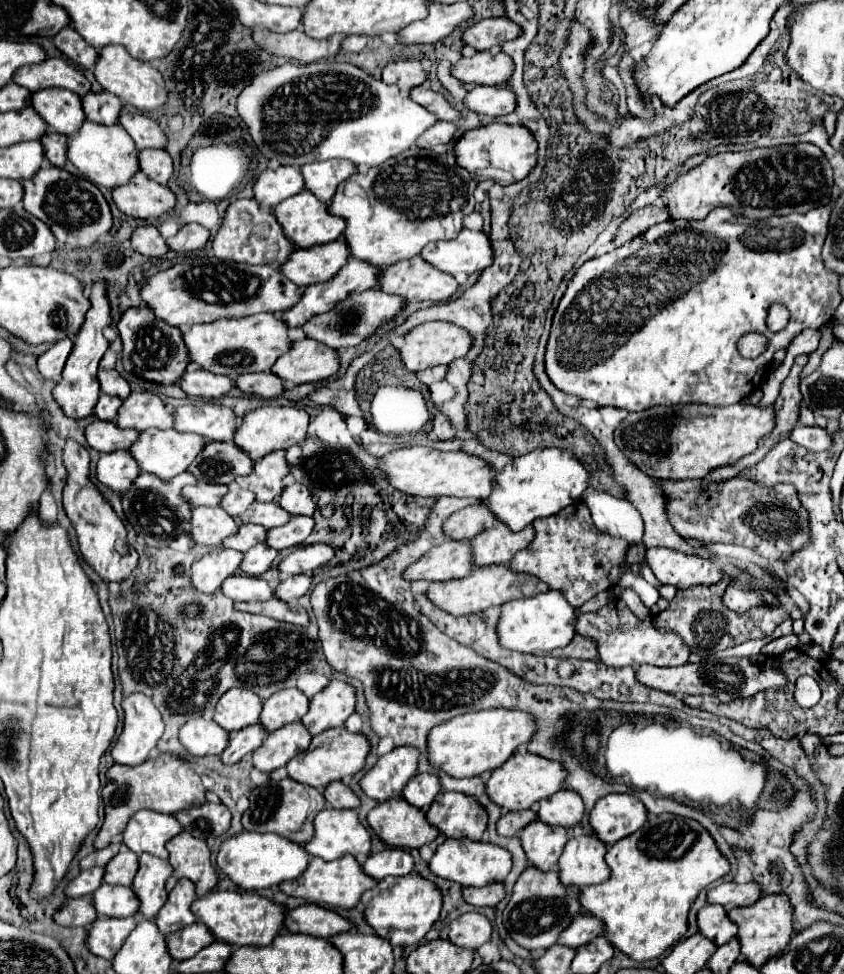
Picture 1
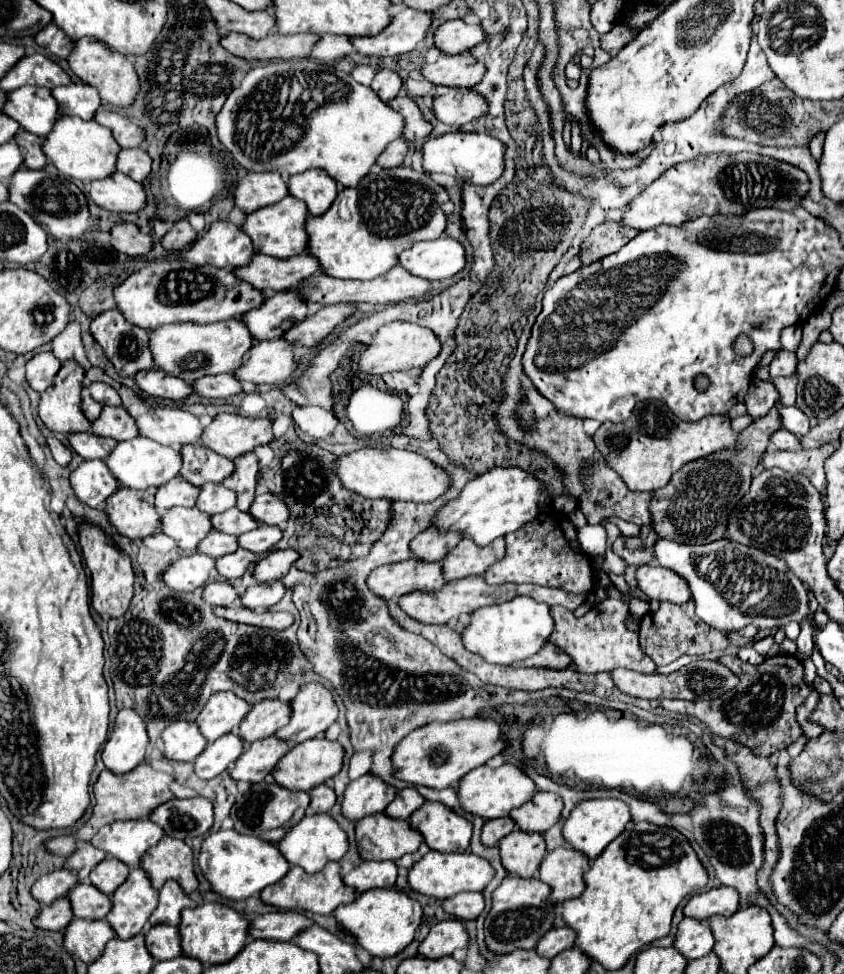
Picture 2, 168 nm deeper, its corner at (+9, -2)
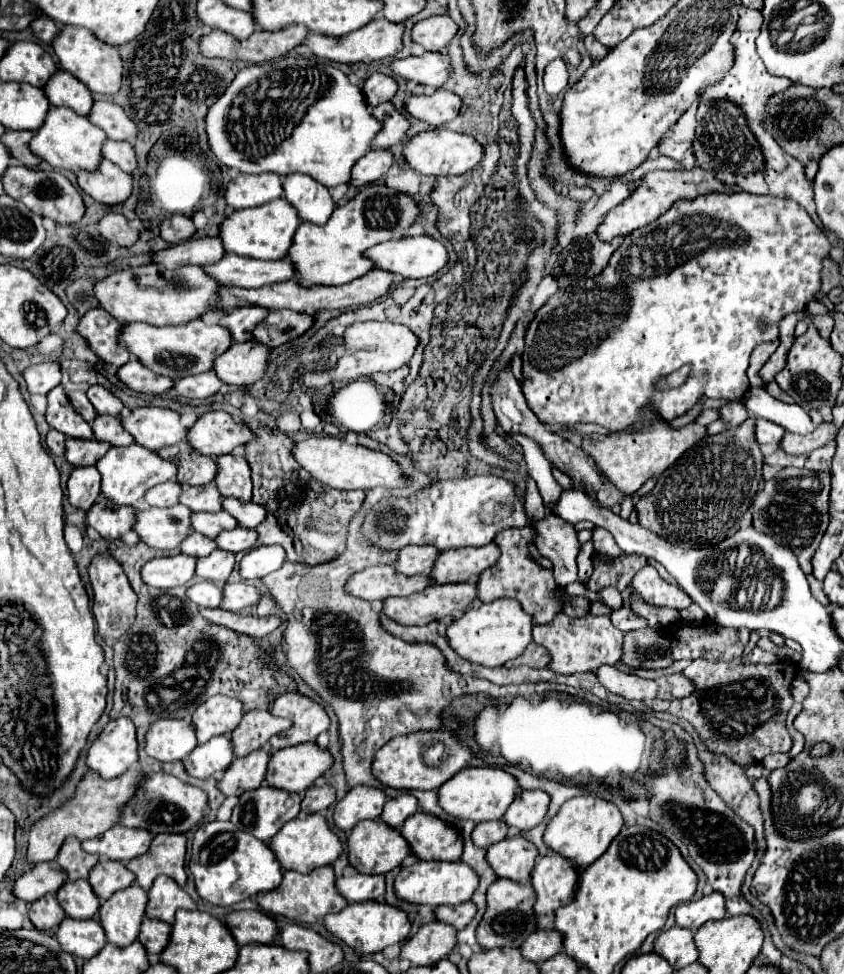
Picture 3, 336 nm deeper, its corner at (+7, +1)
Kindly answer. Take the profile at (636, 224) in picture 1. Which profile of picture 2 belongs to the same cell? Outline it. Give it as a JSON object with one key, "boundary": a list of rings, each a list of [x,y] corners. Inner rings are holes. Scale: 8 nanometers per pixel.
{"boundary":[[[600,224],[592,230],[586,242],[582,242],[578,258],[582,266],[588,266],[596,260],[602,260],[608,254],[618,252],[626,242],[630,242],[636,236],[636,230],[632,228],[618,228],[618,224]]]}

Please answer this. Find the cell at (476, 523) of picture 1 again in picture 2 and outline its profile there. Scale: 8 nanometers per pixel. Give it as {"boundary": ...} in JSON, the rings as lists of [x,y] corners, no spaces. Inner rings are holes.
{"boundary":[[[426,528],[410,542],[410,550],[418,560],[440,562],[446,556],[446,552],[450,552],[460,540],[462,536],[458,532],[440,534],[436,528]]]}

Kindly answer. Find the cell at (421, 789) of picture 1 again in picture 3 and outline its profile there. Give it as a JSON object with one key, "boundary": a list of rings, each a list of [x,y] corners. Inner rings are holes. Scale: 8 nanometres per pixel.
{"boundary":[[[402,793],[394,799],[388,799],[388,803],[384,805],[384,813],[380,815],[380,819],[396,829],[402,827],[402,823],[406,821],[406,817],[414,815],[418,811],[418,801],[412,793]]]}

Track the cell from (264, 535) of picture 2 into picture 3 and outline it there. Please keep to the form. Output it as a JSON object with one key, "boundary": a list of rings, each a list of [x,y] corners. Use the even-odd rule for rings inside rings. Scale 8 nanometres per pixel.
{"boundary":[[[236,527],[236,529],[232,529],[228,533],[220,533],[216,537],[220,549],[228,549],[234,553],[252,549],[256,545],[256,539],[258,539],[256,529],[246,529],[246,527]]]}

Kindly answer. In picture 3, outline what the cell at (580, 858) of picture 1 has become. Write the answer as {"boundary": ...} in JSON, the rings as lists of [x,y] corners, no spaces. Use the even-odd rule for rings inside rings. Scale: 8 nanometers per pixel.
{"boundary":[[[558,853],[544,855],[532,869],[532,887],[536,891],[538,927],[554,927],[554,911],[574,899],[578,869]]]}

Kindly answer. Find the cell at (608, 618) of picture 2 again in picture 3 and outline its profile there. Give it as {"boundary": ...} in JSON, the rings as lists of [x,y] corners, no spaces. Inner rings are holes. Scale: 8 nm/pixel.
{"boundary":[[[556,613],[550,623],[536,625],[532,629],[532,637],[538,645],[544,645],[550,651],[552,661],[548,667],[564,675],[596,671],[602,665],[616,665],[622,659],[624,633],[612,625],[610,615],[568,617],[566,613]]]}

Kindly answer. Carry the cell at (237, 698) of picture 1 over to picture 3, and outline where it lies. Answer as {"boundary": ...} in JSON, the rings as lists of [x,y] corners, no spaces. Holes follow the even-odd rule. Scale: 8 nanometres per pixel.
{"boundary":[[[216,695],[204,701],[192,715],[198,743],[206,743],[216,735],[230,735],[240,723],[242,713],[242,703],[226,695]]]}

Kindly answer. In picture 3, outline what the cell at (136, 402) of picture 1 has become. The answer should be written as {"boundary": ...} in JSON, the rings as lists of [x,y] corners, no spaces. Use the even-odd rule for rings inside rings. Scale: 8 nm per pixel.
{"boundary":[[[98,415],[92,421],[92,431],[98,441],[108,441],[112,445],[130,445],[134,443],[132,435],[122,427],[120,417],[112,415]]]}

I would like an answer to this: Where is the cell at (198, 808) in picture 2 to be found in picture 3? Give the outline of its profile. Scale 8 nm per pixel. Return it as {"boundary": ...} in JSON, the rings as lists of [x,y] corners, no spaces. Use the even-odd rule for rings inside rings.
{"boundary":[[[150,773],[142,785],[142,789],[128,801],[128,805],[122,809],[120,823],[128,827],[142,827],[150,833],[188,833],[192,827],[196,827],[206,813],[208,807],[208,795],[192,785],[182,783],[180,779],[166,775],[166,773]]]}

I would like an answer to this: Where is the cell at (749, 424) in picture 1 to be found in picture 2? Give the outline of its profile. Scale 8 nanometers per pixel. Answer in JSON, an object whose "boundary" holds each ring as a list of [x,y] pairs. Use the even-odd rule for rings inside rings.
{"boundary":[[[638,402],[626,422],[602,424],[592,440],[606,464],[632,492],[652,492],[666,486],[670,476],[686,462],[698,460],[722,448],[732,448],[738,434],[732,432],[728,416],[706,416],[696,422],[684,422],[678,420],[666,406],[656,406],[656,402]]]}

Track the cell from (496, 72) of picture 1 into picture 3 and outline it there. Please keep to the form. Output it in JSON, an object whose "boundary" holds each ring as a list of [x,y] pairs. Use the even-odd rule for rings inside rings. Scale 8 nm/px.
{"boundary":[[[428,51],[422,57],[406,57],[392,63],[394,73],[404,79],[412,79],[422,85],[442,87],[448,81],[450,71],[450,57],[448,53]]]}

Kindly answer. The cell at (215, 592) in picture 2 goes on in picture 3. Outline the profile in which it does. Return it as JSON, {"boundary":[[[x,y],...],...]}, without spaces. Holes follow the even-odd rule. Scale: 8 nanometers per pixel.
{"boundary":[[[198,581],[188,589],[190,601],[194,601],[200,607],[220,607],[220,601],[224,597],[224,589],[218,583],[212,581]]]}

